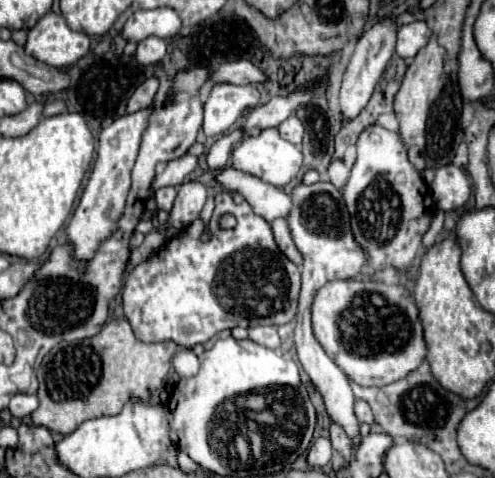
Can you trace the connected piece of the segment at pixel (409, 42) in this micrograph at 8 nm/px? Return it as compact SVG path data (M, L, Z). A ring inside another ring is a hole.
M415 20L411 24L405 24L399 28L395 52L401 58L413 58L427 44L429 36L431 36L431 30L423 20Z

